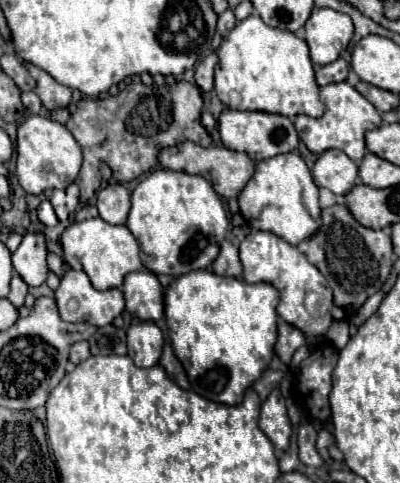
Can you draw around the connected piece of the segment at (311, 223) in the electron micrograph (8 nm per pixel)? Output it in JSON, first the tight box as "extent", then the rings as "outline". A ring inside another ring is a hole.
{"extent":[238,154,322,244],"outline":[[[278,154],[274,158],[256,164],[256,174],[250,178],[246,188],[238,196],[240,212],[254,230],[266,230],[290,244],[298,244],[322,226],[318,206],[318,186],[314,184],[312,172],[300,154]]]}

